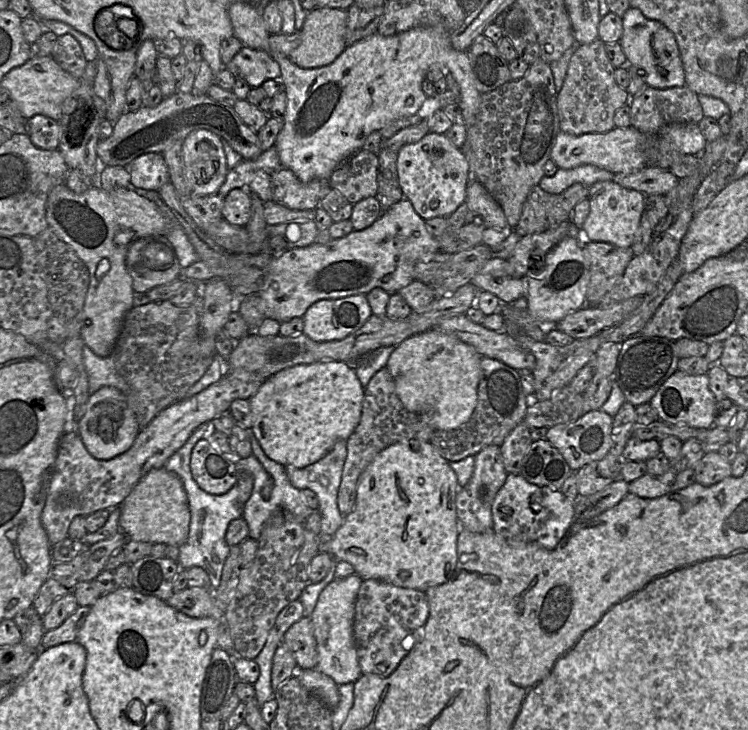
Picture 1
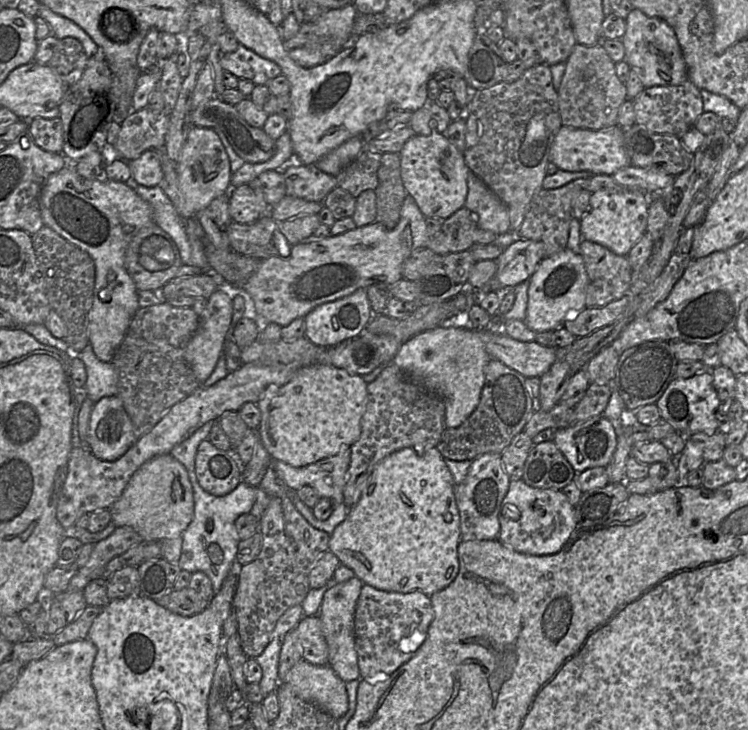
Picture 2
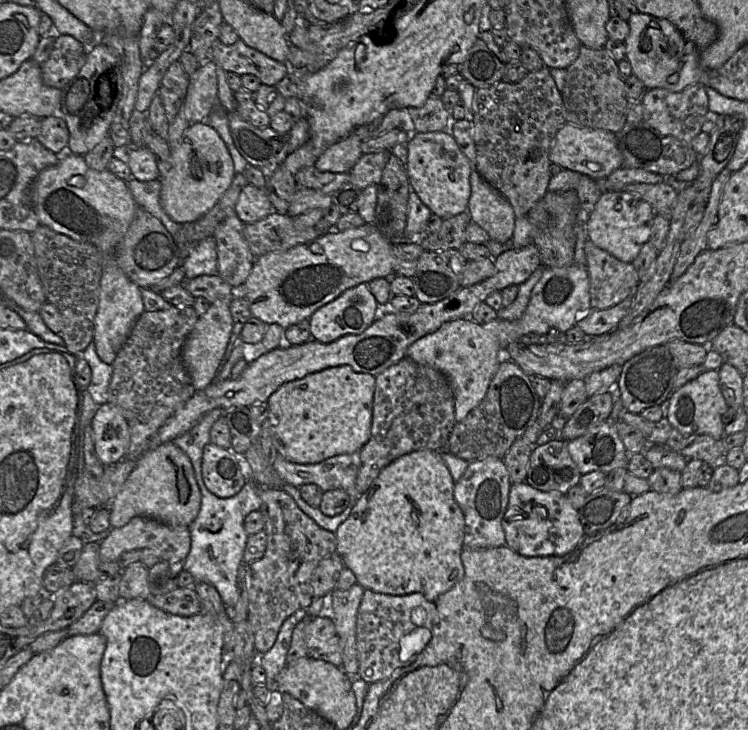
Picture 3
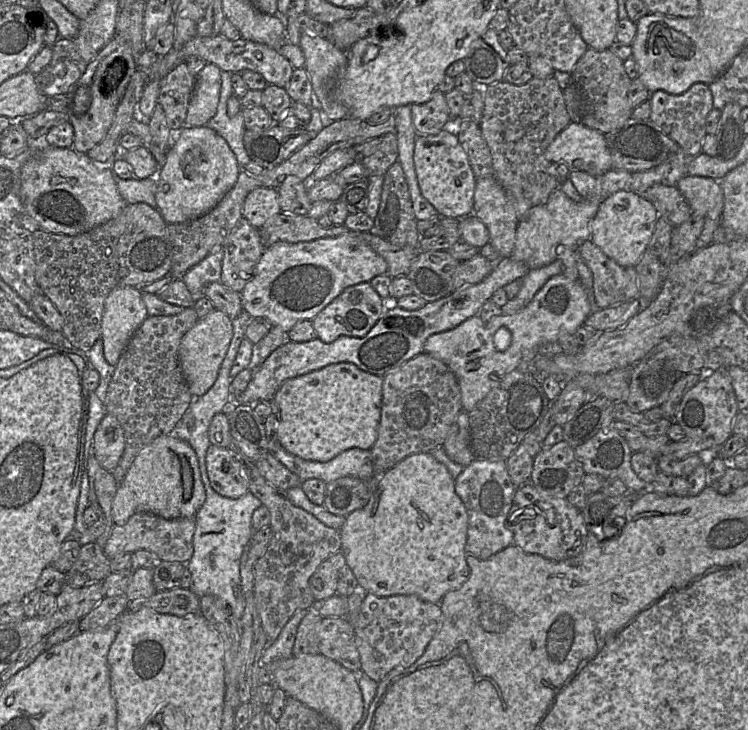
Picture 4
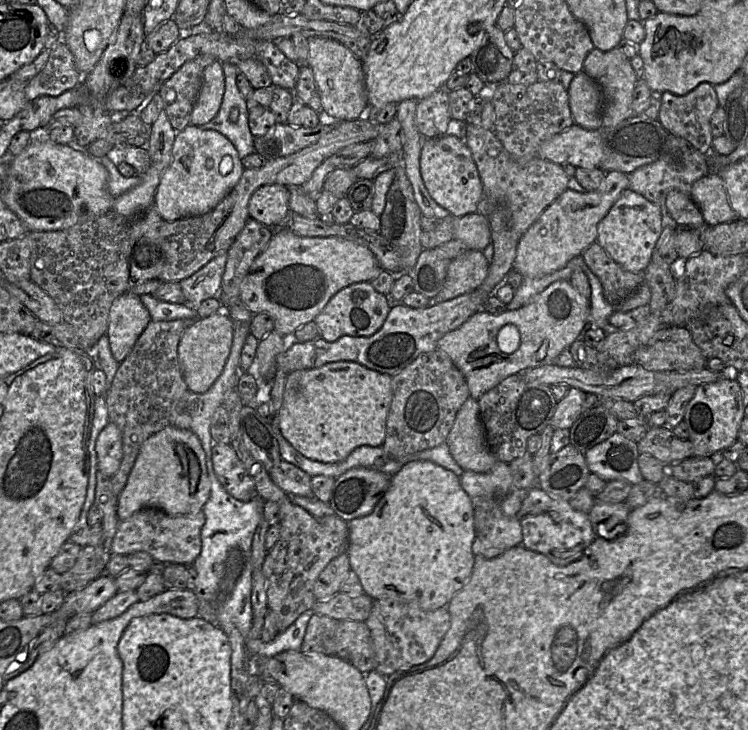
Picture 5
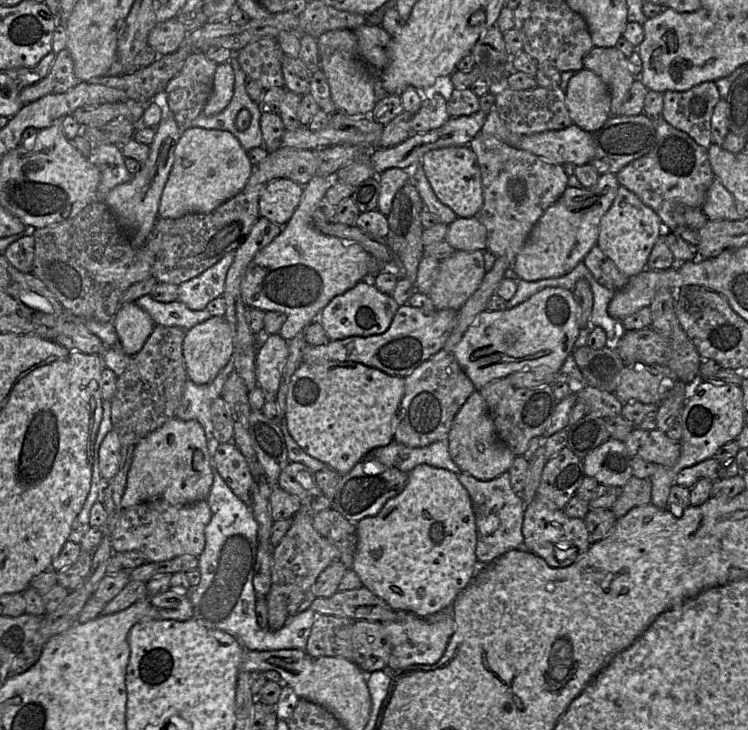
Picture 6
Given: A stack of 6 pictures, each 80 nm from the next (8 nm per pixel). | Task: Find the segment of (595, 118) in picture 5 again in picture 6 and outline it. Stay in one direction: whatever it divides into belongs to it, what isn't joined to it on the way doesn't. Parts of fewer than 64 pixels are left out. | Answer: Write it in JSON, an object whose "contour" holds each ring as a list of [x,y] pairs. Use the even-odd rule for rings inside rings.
{"contour":[[[575,72],[565,92],[565,103],[573,124],[594,133],[611,115],[611,96],[607,85],[594,72]]]}

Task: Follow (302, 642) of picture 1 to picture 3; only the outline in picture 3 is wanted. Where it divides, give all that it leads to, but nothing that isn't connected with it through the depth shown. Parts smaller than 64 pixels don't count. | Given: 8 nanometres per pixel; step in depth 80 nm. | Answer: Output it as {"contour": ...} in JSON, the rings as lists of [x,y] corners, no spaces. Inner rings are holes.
{"contour":[[[311,617],[305,629],[305,642],[308,657],[342,667],[341,643],[335,624],[330,617]]]}

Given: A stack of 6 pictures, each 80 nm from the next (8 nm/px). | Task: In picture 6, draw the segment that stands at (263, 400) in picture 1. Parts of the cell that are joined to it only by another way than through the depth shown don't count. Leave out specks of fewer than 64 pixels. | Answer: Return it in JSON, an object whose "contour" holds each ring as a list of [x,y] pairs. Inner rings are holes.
{"contour":[[[327,361],[307,363],[302,362],[291,376],[286,399],[286,423],[287,428],[297,445],[309,456],[325,463],[328,467],[338,472],[340,475],[349,473],[352,468],[365,459],[375,448],[387,446],[394,438],[396,427],[396,411],[399,407],[405,390],[405,377],[388,375],[381,370],[366,366],[354,361]]]}

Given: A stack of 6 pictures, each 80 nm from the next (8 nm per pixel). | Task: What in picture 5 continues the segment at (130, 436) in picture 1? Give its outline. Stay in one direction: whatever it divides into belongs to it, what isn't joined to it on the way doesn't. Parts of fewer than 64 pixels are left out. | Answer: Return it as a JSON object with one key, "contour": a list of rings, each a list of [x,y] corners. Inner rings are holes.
{"contour":[[[109,422],[99,433],[95,449],[98,470],[111,478],[119,469],[123,456],[122,433],[115,423]]]}

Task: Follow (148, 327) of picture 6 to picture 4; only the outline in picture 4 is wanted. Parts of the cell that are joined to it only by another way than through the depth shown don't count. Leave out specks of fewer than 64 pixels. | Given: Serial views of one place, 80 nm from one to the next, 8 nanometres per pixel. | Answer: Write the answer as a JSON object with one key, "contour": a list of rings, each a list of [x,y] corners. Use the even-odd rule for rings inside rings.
{"contour":[[[125,286],[112,290],[104,303],[101,339],[105,360],[115,367],[136,330],[148,317],[142,292]]]}

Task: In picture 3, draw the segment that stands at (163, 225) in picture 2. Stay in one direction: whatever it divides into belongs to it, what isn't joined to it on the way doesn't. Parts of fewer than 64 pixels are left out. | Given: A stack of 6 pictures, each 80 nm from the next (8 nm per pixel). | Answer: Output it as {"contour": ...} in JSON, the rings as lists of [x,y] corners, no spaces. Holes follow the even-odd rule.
{"contour":[[[130,178],[125,182],[139,208],[146,210],[158,218],[173,239],[175,239],[175,235],[181,224],[173,221],[163,209],[160,199],[160,180],[155,179],[142,182],[135,178]]]}

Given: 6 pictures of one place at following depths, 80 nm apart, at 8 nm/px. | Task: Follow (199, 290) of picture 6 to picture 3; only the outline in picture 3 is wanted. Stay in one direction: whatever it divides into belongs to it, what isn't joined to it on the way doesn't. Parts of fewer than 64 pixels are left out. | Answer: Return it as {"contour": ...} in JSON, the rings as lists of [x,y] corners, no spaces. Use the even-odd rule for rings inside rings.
{"contour":[[[213,237],[200,241],[182,262],[185,278],[193,279],[201,275],[217,275],[217,246]]]}

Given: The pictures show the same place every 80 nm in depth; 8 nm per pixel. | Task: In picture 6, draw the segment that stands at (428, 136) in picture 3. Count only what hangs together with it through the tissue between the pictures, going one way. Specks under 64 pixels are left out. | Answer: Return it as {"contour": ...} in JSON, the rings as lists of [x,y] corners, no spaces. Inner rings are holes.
{"contour":[[[452,146],[426,152],[421,158],[424,175],[437,199],[449,207],[458,218],[478,215],[483,205],[480,168],[469,146]]]}

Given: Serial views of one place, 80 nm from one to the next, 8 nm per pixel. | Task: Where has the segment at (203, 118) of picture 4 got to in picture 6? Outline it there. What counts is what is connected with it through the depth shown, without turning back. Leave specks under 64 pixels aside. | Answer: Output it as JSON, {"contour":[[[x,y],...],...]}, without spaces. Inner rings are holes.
{"contour":[[[228,62],[218,64],[212,93],[203,107],[202,114],[205,116],[216,115],[221,112],[230,102],[234,89],[234,73]]]}

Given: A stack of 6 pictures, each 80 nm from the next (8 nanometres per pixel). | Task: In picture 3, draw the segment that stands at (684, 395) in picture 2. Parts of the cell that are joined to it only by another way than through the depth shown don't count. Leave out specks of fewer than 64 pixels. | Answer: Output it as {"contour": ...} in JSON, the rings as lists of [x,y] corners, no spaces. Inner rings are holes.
{"contour":[[[706,370],[697,378],[689,381],[668,398],[667,416],[673,428],[676,428],[685,437],[690,435],[709,435],[714,439],[722,439],[725,423],[722,420],[728,410],[720,387],[718,370]]]}

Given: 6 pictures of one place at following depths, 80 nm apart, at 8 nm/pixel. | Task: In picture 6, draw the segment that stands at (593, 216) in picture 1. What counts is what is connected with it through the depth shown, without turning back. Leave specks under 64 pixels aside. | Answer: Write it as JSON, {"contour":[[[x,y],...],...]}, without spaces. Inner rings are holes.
{"contour":[[[620,185],[611,207],[601,218],[597,246],[622,273],[632,277],[647,268],[652,248],[663,231],[663,222],[657,213]]]}

